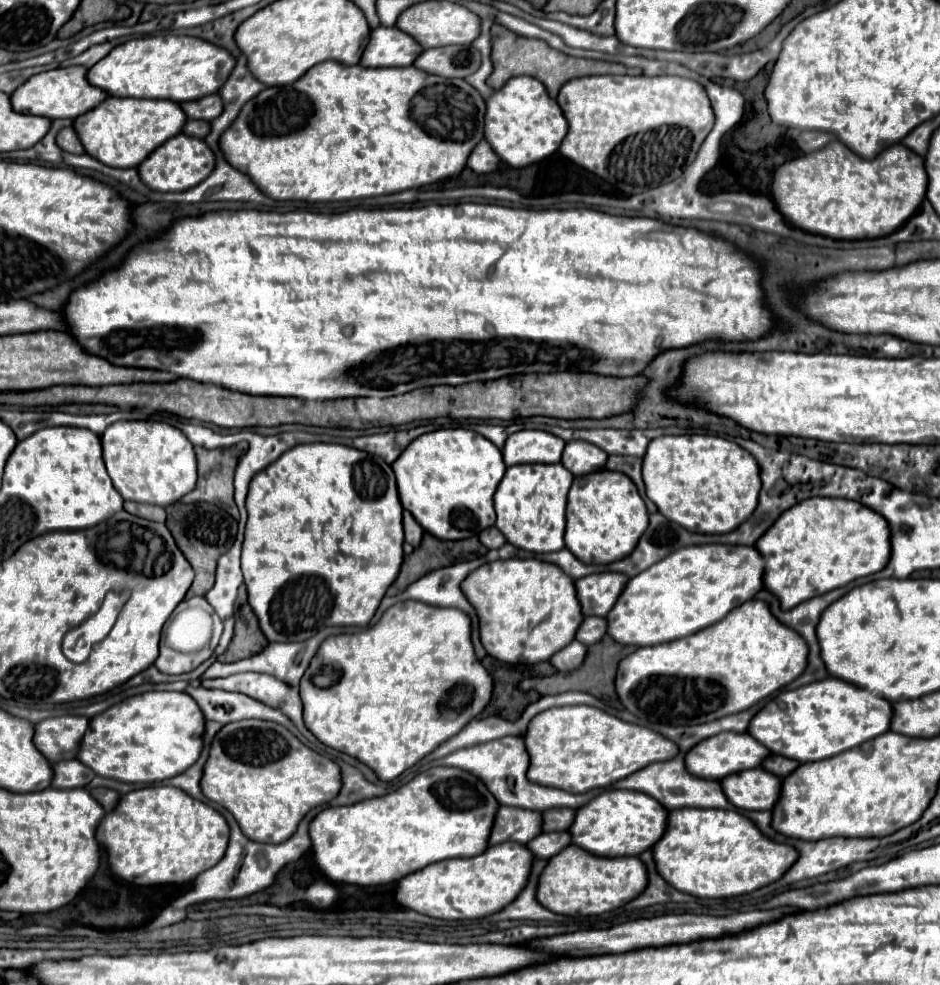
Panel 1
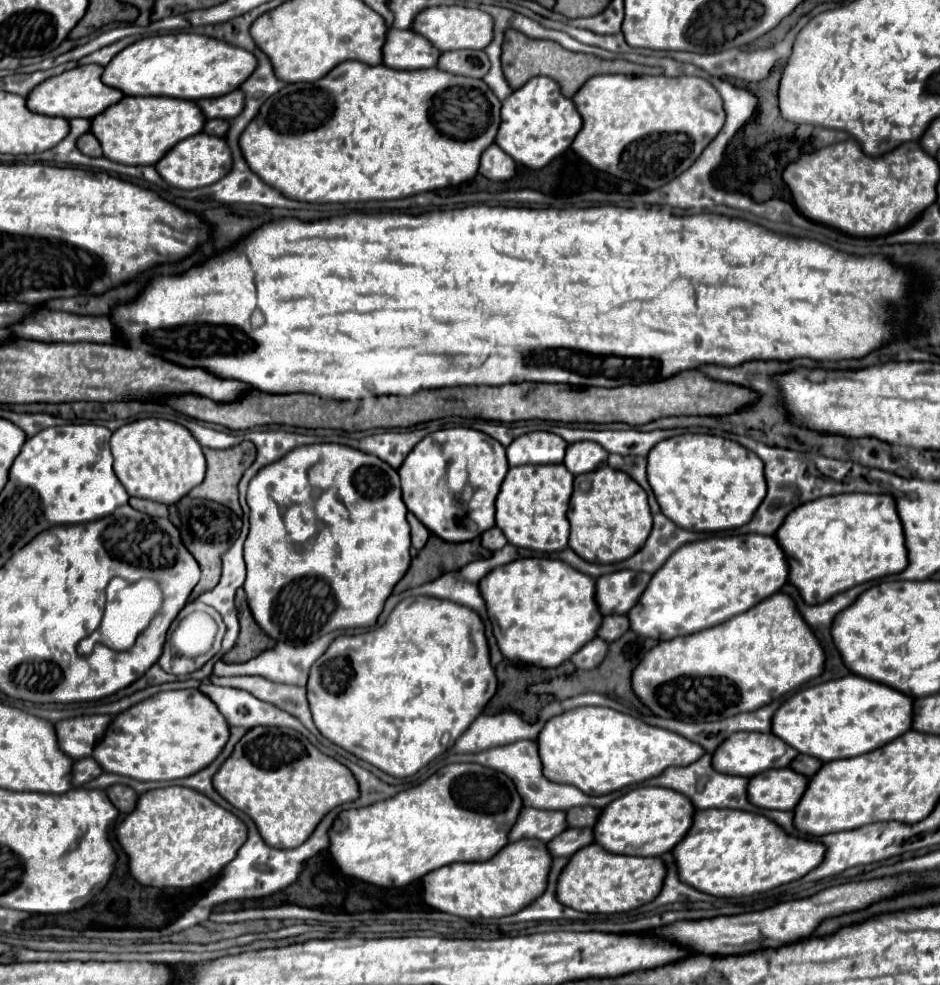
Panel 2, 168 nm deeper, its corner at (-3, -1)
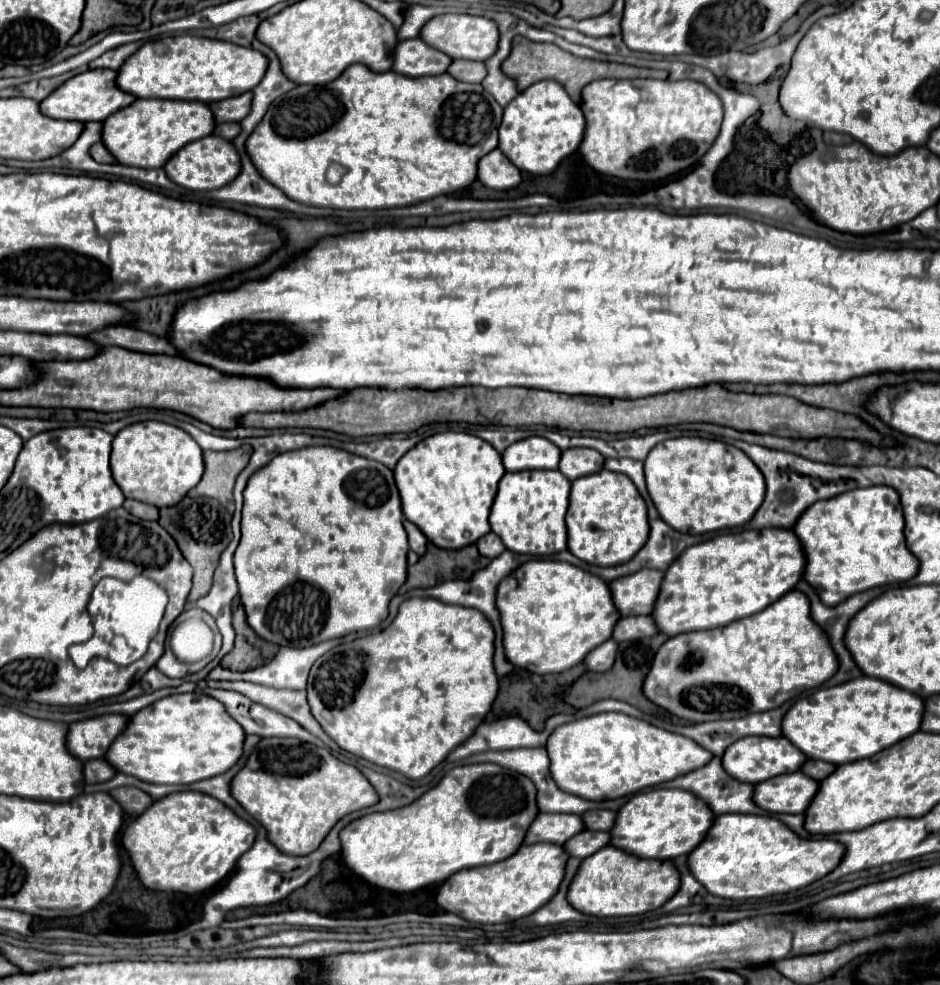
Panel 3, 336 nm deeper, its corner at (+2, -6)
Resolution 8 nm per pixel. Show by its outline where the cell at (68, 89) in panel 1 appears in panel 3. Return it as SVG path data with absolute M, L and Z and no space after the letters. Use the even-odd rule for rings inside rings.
M109 68L81 72L73 78L69 78L65 84L61 84L55 92L51 92L51 96L41 102L41 112L45 116L57 118L57 120L77 120L77 122L97 120L97 122L103 122L113 112L127 108L129 104L135 102L135 96L123 92L115 80L117 80L117 72L109 70Z

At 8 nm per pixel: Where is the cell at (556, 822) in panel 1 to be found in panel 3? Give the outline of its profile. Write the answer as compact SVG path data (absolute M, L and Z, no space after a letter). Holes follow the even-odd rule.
M589 810L583 814L585 828L589 830L611 830L615 824L617 812L613 810Z

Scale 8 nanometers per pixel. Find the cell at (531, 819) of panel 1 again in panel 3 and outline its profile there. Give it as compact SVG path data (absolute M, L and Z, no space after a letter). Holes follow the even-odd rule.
M539 814L525 836L525 844L565 844L571 836L583 830L583 818L579 814Z

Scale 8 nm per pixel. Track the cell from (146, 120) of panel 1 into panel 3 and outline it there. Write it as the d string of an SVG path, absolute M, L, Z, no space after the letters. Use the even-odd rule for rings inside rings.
M149 98L149 100L135 100L129 108L123 108L115 114L111 114L103 122L103 144L111 154L117 158L117 162L125 166L137 166L137 168L163 168L165 162L185 144L205 138L213 132L215 128L215 118L211 116L211 108L203 102L179 102L179 100L159 100L159 98Z

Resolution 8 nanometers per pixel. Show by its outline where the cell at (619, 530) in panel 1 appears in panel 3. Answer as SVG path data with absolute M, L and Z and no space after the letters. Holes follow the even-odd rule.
M601 470L577 478L569 496L567 510L569 550L583 562L595 566L615 566L631 560L649 538L647 506L635 484L617 472Z

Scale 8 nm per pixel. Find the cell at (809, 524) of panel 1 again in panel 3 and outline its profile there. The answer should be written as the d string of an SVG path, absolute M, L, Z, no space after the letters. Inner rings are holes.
M891 486L849 490L815 502L795 524L795 534L807 556L803 578L819 592L827 606L875 586L911 580L919 570L919 560L905 546L903 526L899 494Z

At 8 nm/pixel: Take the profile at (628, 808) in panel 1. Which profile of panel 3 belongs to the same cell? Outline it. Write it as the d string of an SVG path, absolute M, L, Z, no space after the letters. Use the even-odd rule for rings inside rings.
M657 788L635 794L617 816L611 830L611 844L639 858L671 860L689 854L701 844L715 820L715 812L695 794L679 788Z

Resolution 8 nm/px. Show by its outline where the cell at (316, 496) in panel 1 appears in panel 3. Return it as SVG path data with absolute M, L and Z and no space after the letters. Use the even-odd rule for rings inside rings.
M307 446L301 450L285 452L275 456L267 466L259 468L245 488L245 504L243 504L243 520L241 520L241 538L239 548L235 552L235 576L239 582L241 602L247 614L249 626L265 640L275 642L279 646L293 646L293 648L307 648L319 644L323 640L341 638L351 632L371 630L379 626L389 614L389 602L397 594L397 590L407 580L407 533L403 526L403 512L399 492L393 480L393 472L373 460L363 456L333 448L333 446Z

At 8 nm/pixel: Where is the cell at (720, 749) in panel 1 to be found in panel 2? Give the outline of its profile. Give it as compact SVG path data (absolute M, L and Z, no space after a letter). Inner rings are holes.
M736 733L736 735L730 735L724 743L720 743L720 747L716 747L716 751L712 753L712 767L728 775L754 777L756 773L762 773L766 769L788 767L788 763L796 755L798 755L796 749L792 749L772 733Z

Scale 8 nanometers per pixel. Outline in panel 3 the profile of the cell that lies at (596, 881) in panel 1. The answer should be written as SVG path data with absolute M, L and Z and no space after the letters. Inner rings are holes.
M605 846L585 858L569 886L569 902L583 914L593 916L637 916L661 908L679 890L679 872L671 860L647 860Z

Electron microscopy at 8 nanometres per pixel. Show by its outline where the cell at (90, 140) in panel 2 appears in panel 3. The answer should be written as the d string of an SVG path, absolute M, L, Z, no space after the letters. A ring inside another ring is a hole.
M97 142L97 144L91 148L91 156L93 156L93 160L103 162L103 164L115 164L115 162L117 162L115 156L113 156L101 142Z

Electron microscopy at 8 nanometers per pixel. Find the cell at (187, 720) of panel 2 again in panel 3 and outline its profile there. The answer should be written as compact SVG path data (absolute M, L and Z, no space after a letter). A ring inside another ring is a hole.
M201 692L173 694L167 698L161 698L155 704L133 714L125 732L111 744L105 758L111 760L111 764L119 772L135 776L145 782L193 784L193 782L213 778L213 776L219 776L219 774L225 774L227 770L231 770L243 756L243 744L245 744L243 728L239 728L237 720L233 716L229 716L229 712L223 708L223 704L219 700L215 700L207 694L201 694Z

